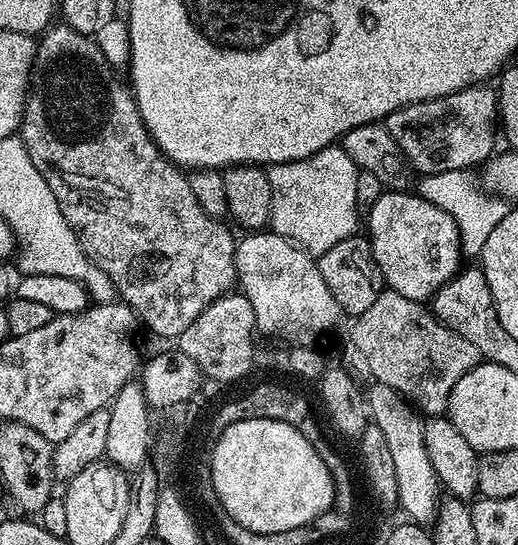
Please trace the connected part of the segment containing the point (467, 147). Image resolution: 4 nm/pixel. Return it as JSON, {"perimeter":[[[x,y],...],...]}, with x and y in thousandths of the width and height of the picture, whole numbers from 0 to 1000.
{"perimeter":[[[905,158],[836,183],[786,191],[745,217],[745,233],[782,295],[811,316],[911,312],[952,284],[961,257],[961,176],[942,158]]]}

